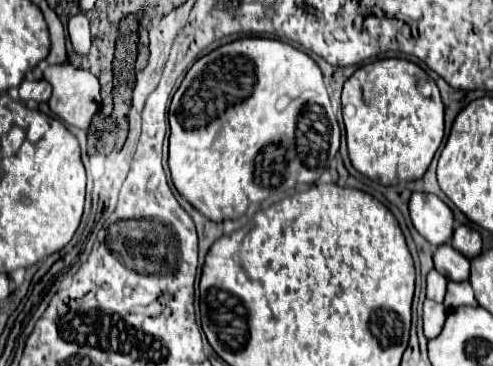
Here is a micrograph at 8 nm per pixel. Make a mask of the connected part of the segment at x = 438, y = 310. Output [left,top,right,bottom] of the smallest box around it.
[423,299,447,339]

